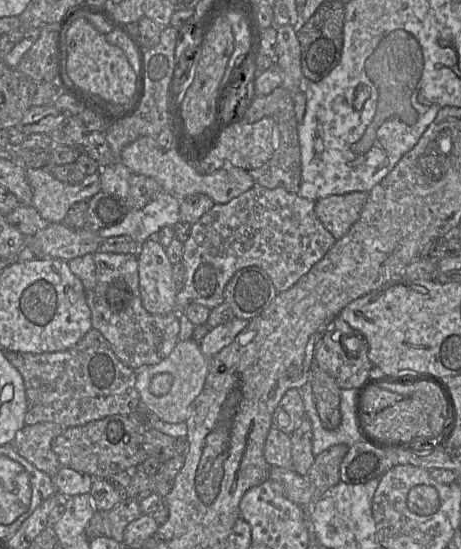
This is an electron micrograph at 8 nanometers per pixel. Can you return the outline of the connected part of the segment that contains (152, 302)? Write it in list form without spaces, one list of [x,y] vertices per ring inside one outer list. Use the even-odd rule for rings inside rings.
[[[156,239],[144,242],[138,251],[139,290],[143,307],[152,315],[176,312],[177,292],[173,265]]]

